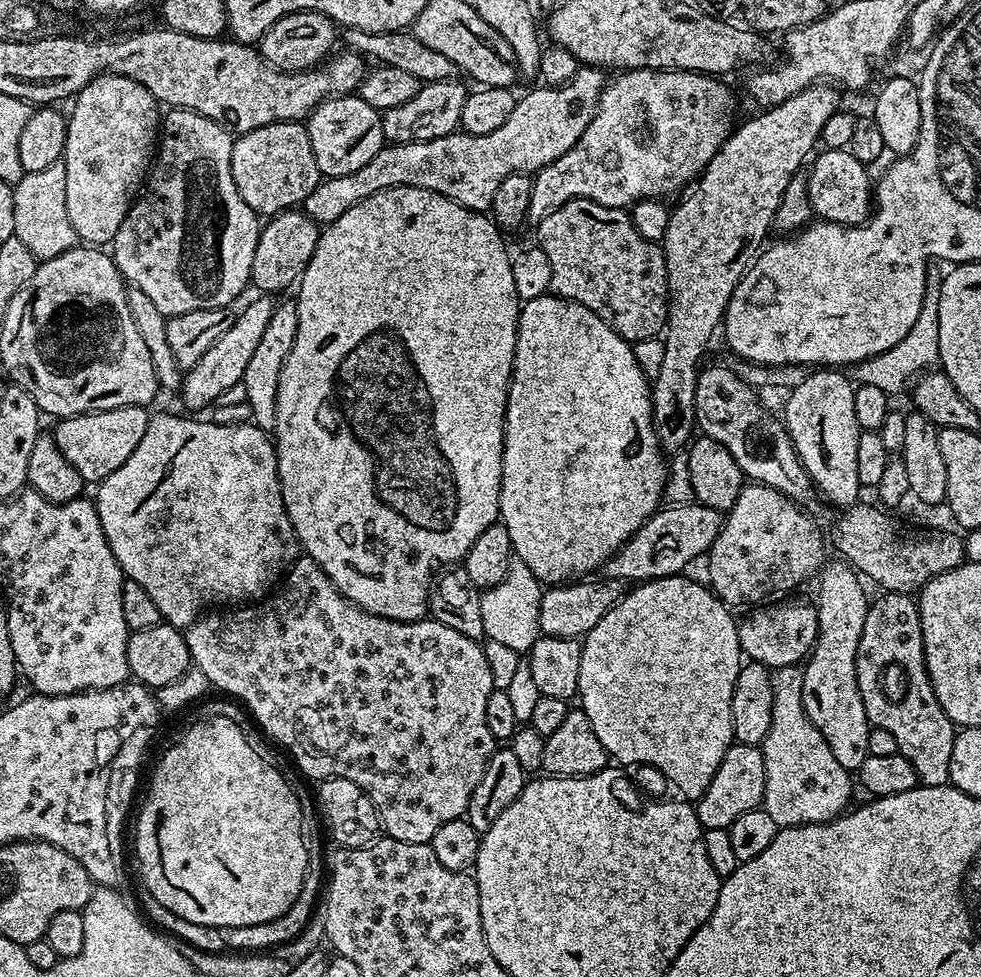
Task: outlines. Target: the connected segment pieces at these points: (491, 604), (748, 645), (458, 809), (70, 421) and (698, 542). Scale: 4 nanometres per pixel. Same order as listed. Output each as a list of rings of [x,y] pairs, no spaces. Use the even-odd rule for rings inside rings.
[[[513,559],[506,578],[481,593],[481,619],[487,639],[499,642],[519,654],[526,654],[542,634],[541,598],[544,590],[536,576],[524,562]]]
[[[792,598],[781,599],[784,600],[782,602],[775,601],[757,605],[749,611],[751,613],[744,620],[742,618],[739,621],[737,628],[741,653],[753,663],[763,664],[765,667],[775,670],[775,668],[790,666],[798,661],[801,663],[812,651],[813,643],[817,638],[817,610],[815,605],[811,601],[788,599]]]
[[[297,555],[292,561],[271,598],[264,598],[247,606],[236,606],[231,610],[209,611],[184,632],[184,641],[192,655],[193,665],[206,674],[213,689],[221,688],[222,691],[237,696],[252,711],[253,718],[264,727],[265,734],[273,736],[282,747],[288,748],[289,754],[296,759],[297,766],[306,775],[313,776],[313,781],[346,778],[346,782],[354,782],[354,786],[361,788],[370,802],[374,802],[374,810],[378,810],[380,815],[383,835],[398,842],[429,843],[436,831],[446,826],[446,822],[461,819],[468,811],[474,786],[482,782],[486,762],[490,762],[498,747],[498,742],[486,727],[486,698],[490,698],[494,689],[483,647],[477,641],[466,638],[466,634],[458,634],[458,630],[450,630],[450,626],[442,626],[442,622],[431,618],[398,622],[362,610],[356,604],[351,604],[333,586],[325,572],[306,555]]]
[[[122,406],[118,410],[102,410],[101,412],[87,412],[77,416],[66,416],[59,421],[60,424],[54,429],[56,445],[62,454],[66,454],[66,462],[82,474],[82,478],[89,485],[99,485],[134,450],[138,447],[138,442],[142,442],[142,434],[146,434],[146,426],[150,419],[150,412],[147,407]]]
[[[691,502],[661,507],[603,565],[603,575],[625,582],[643,582],[683,573],[691,560],[699,556],[701,559],[711,550],[721,523],[722,514],[705,504]]]

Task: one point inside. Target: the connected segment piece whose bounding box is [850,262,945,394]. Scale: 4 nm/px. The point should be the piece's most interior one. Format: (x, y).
(894, 369)

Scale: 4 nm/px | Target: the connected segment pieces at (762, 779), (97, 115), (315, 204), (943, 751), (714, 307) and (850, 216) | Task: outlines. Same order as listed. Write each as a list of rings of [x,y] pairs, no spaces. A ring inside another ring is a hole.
[[[732,743],[718,765],[714,778],[710,778],[710,786],[695,801],[696,817],[701,828],[729,828],[734,818],[746,814],[746,810],[754,810],[764,803],[766,790],[766,762],[763,751],[755,744]]]
[[[104,72],[71,101],[62,163],[66,166],[66,214],[88,246],[111,245],[122,218],[145,183],[162,132],[161,105],[134,78]]]
[[[591,66],[577,67],[574,78],[569,84],[562,88],[550,88],[539,86],[533,92],[528,92],[525,96],[521,95],[516,101],[514,111],[510,113],[510,118],[498,126],[498,130],[490,130],[490,134],[472,136],[469,132],[457,130],[443,136],[434,138],[430,142],[410,142],[409,144],[390,144],[385,143],[383,148],[366,162],[366,166],[354,170],[354,174],[342,174],[341,176],[329,176],[321,179],[314,190],[304,200],[302,211],[308,215],[316,224],[327,226],[334,223],[350,206],[358,206],[366,198],[378,194],[382,190],[391,188],[421,188],[442,194],[450,198],[454,203],[460,204],[472,212],[487,213],[492,207],[494,190],[506,182],[506,178],[517,174],[535,174],[541,172],[546,166],[553,164],[586,130],[596,113],[596,104],[600,100],[600,91],[604,88],[606,76],[601,69]]]
[[[884,592],[873,599],[868,606],[866,626],[862,626],[862,638],[858,638],[858,658],[856,659],[858,690],[866,706],[868,723],[873,728],[890,730],[896,739],[898,751],[914,766],[920,784],[925,788],[945,786],[950,778],[950,750],[954,750],[957,729],[950,718],[938,706],[930,674],[926,670],[924,643],[922,642],[922,622],[919,603],[907,592]]]
[[[817,82],[811,84],[806,90],[798,90],[798,94],[786,98],[786,102],[782,102],[778,106],[757,111],[757,116],[750,117],[741,128],[739,125],[739,127],[731,132],[726,138],[726,142],[718,150],[718,154],[714,154],[714,158],[709,164],[707,164],[707,166],[705,166],[704,171],[700,173],[691,191],[679,201],[681,204],[678,205],[677,208],[673,207],[671,209],[669,225],[666,226],[665,236],[662,241],[664,261],[666,262],[666,274],[668,275],[668,322],[666,325],[666,335],[663,337],[665,358],[662,360],[662,368],[659,371],[658,376],[653,379],[650,384],[650,395],[652,398],[652,425],[656,427],[656,436],[659,438],[660,447],[665,453],[679,453],[681,449],[693,439],[694,433],[697,431],[694,394],[696,393],[696,373],[698,371],[698,365],[701,363],[701,361],[699,362],[700,355],[707,350],[708,343],[712,340],[712,335],[714,335],[715,332],[717,335],[718,329],[723,325],[724,312],[728,308],[728,303],[734,294],[734,290],[738,286],[738,282],[744,277],[745,270],[748,268],[749,264],[756,259],[761,249],[765,247],[766,241],[769,239],[769,237],[767,238],[768,231],[773,231],[776,220],[776,211],[778,210],[780,199],[786,190],[786,186],[790,186],[792,179],[795,178],[801,169],[805,167],[806,161],[813,155],[812,147],[817,147],[817,145],[820,144],[822,126],[826,126],[830,114],[841,111],[842,104],[840,104],[840,95],[842,95],[842,92],[839,87],[833,86],[828,82]]]
[[[824,148],[821,153],[806,172],[813,213],[829,224],[865,224],[874,211],[874,184],[868,181],[869,169],[845,149]]]

